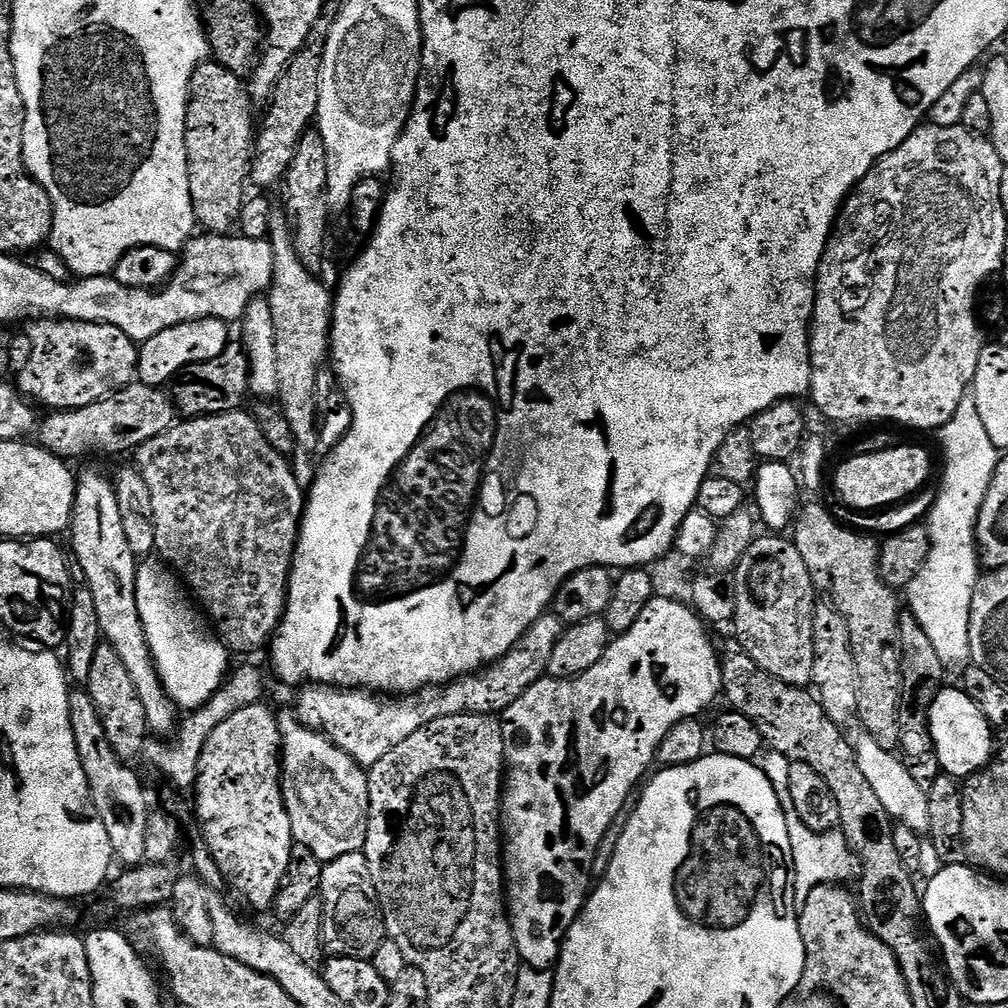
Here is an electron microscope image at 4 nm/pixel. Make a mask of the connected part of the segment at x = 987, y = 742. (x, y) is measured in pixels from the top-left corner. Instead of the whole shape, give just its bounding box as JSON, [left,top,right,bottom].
[930,687,994,778]

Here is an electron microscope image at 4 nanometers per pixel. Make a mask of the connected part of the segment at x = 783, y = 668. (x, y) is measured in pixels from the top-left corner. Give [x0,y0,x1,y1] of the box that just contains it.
[734,534,814,688]

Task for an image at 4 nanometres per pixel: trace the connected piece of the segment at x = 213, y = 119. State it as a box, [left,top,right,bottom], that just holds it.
[186,62,257,234]

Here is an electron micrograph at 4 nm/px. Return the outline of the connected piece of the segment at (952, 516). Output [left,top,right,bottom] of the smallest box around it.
[907,394,1001,666]

